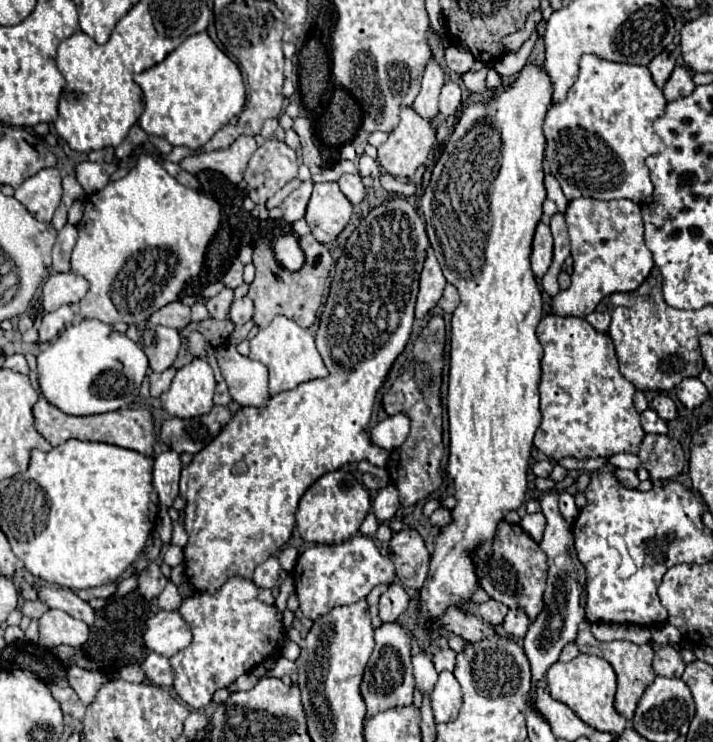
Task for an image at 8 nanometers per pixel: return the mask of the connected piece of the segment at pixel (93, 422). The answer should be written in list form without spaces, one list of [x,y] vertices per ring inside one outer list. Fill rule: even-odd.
[[[38,399],[34,405],[34,425],[38,427],[38,433],[52,445],[58,447],[68,439],[80,439],[80,441],[100,441],[118,445],[124,449],[138,451],[146,457],[154,457],[154,443],[156,443],[156,431],[154,431],[154,419],[148,409],[118,409],[112,413],[102,415],[88,415],[88,417],[72,417],[62,411],[58,411],[54,405],[50,405],[46,399]]]

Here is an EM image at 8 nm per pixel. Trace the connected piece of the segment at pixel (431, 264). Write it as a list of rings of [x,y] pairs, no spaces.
[[[428,247],[428,257],[420,275],[420,291],[418,291],[418,303],[416,303],[416,319],[424,319],[426,313],[436,307],[436,303],[442,297],[442,291],[446,287],[446,279],[442,275],[442,269],[432,253],[432,249]]]

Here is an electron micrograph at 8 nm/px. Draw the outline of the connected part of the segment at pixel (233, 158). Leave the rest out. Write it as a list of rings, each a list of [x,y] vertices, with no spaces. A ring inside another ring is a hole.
[[[240,135],[230,147],[226,149],[218,149],[212,153],[200,153],[200,155],[190,155],[184,157],[180,161],[180,167],[192,175],[204,171],[204,169],[212,169],[222,173],[228,181],[232,183],[240,183],[242,175],[246,171],[246,165],[250,161],[250,157],[256,151],[256,141],[254,137],[248,135]]]

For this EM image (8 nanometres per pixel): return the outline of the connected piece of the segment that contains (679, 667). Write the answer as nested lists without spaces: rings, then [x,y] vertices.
[[[664,645],[658,649],[654,657],[654,671],[660,677],[680,677],[684,673],[684,661],[680,657],[678,647]]]

